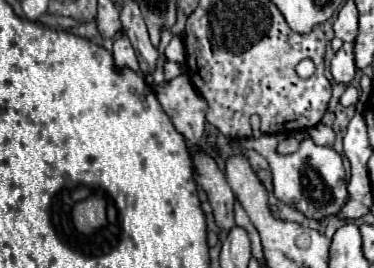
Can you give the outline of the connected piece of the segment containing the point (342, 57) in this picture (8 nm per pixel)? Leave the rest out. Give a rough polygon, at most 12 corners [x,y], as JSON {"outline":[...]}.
{"outline":[[344,43],[332,59],[334,81],[348,85],[354,79],[354,45]]}

